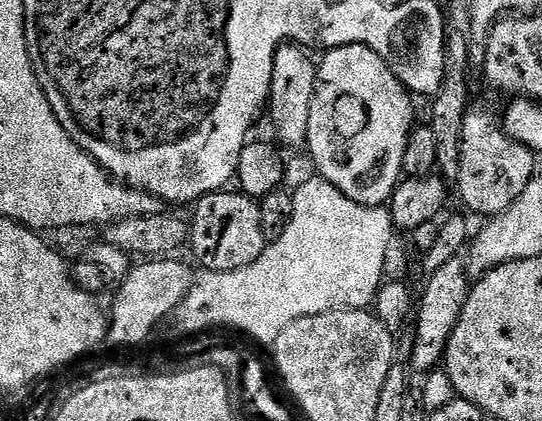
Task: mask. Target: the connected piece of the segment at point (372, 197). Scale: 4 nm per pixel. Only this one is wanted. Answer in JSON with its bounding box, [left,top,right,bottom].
[307,46,415,207]

